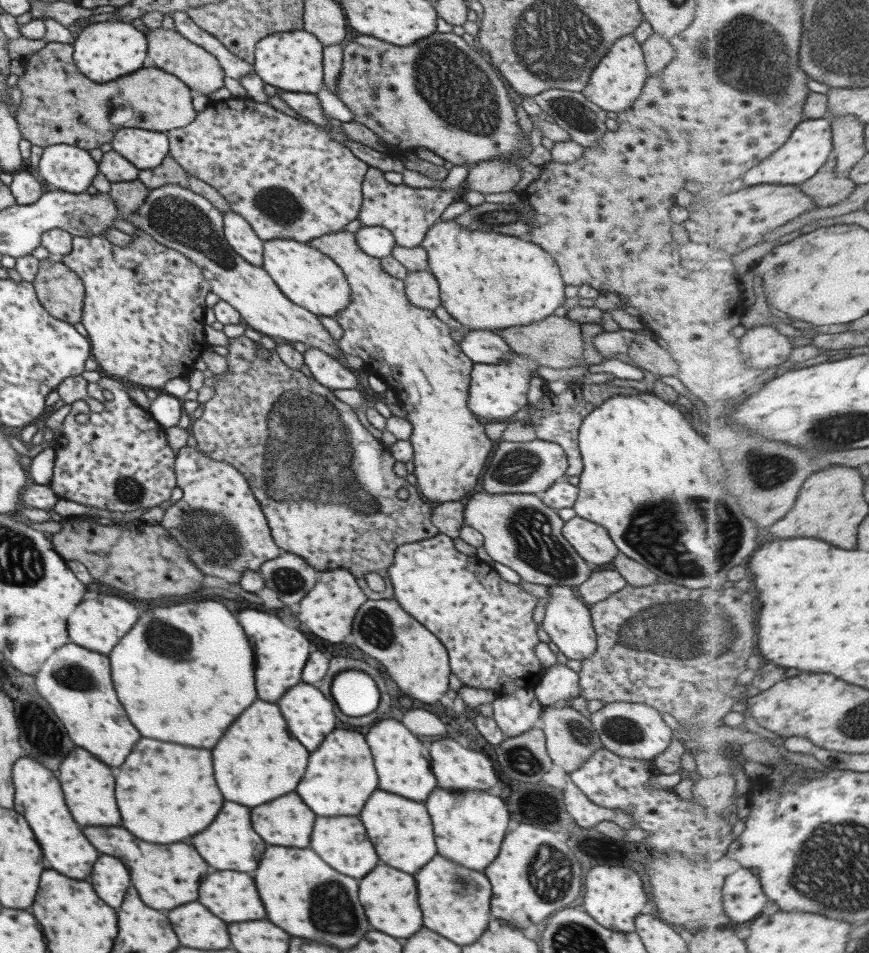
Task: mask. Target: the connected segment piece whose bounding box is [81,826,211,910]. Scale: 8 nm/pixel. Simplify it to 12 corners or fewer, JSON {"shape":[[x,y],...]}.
{"shape":[[115,826],[83,828],[123,860],[139,900],[171,910],[211,872],[187,844],[145,844]]}

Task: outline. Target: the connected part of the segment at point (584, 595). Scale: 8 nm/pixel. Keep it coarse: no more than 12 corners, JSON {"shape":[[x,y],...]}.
{"shape":[[616,570],[592,571],[575,588],[592,605],[627,582]]}

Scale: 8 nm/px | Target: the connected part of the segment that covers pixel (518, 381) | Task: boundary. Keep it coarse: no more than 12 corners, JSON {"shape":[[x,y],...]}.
{"shape":[[511,351],[472,364],[467,406],[482,422],[526,406],[540,364]]}

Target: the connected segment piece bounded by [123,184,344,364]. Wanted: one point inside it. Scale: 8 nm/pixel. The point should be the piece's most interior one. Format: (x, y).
(173, 216)

